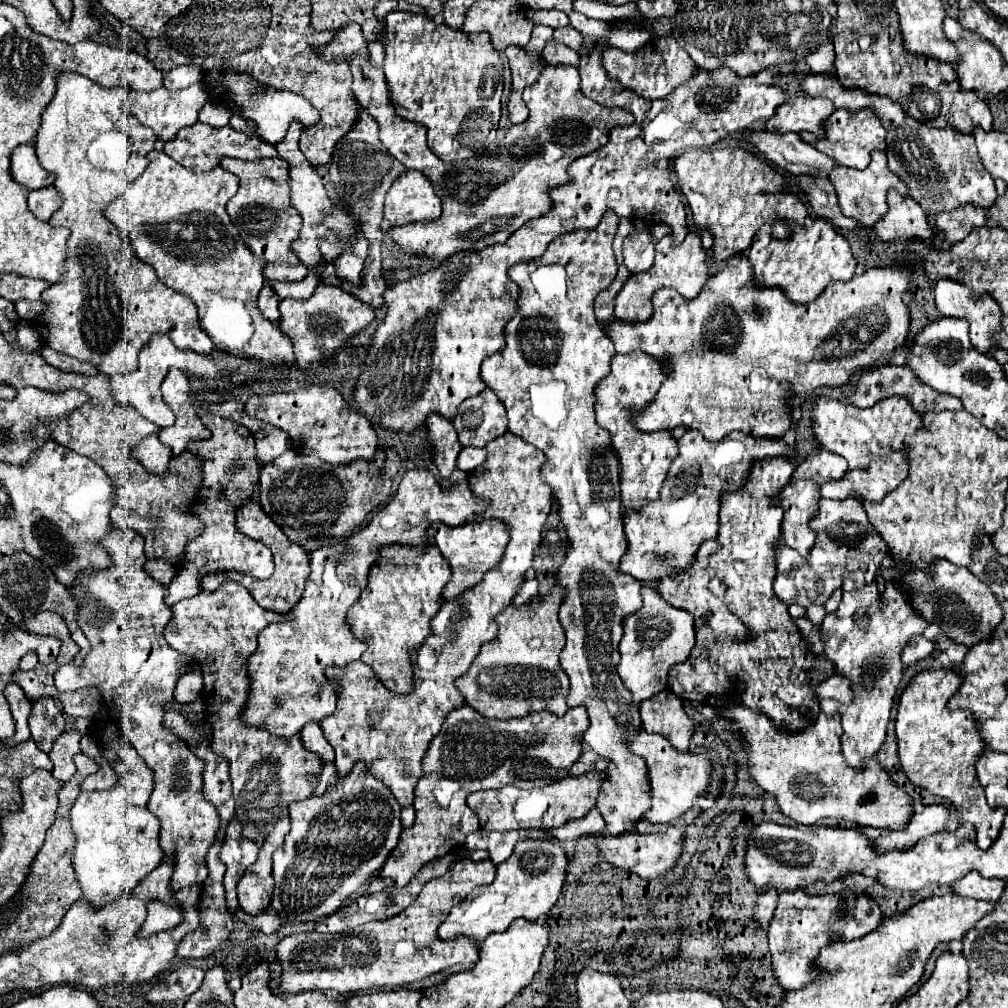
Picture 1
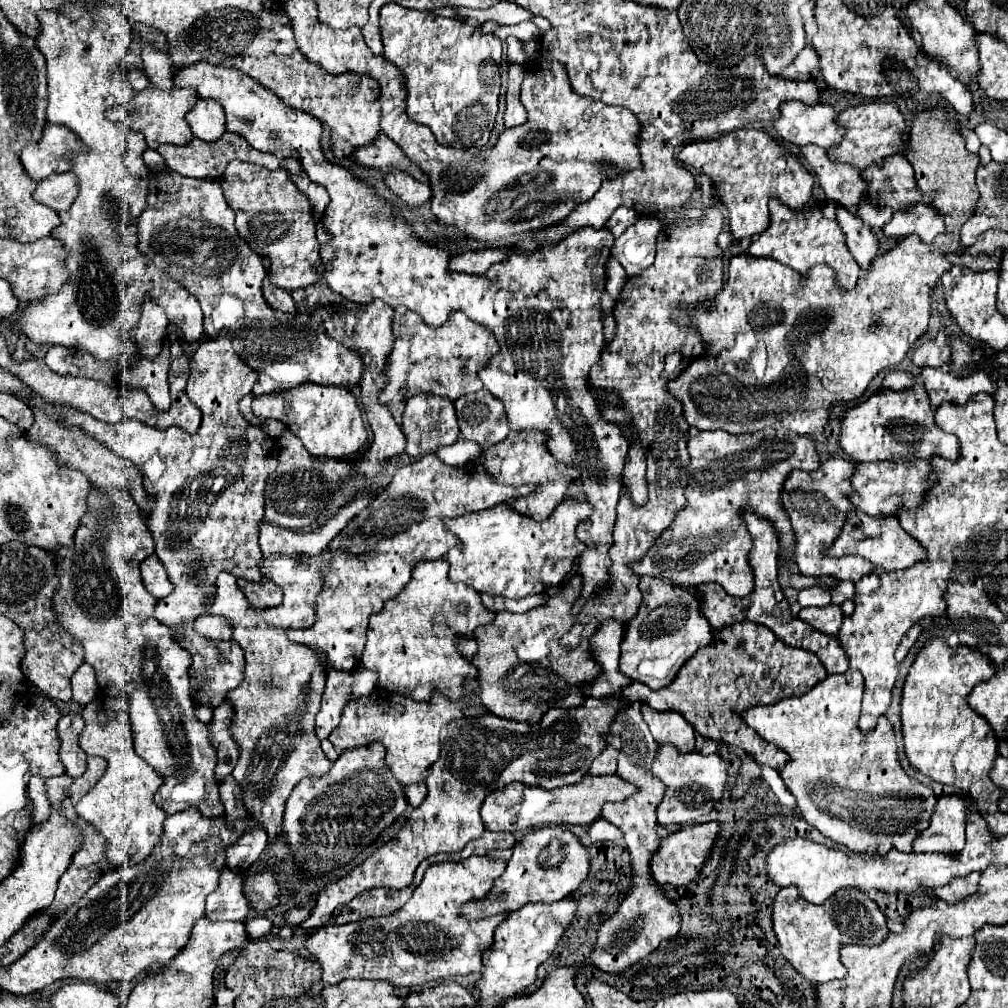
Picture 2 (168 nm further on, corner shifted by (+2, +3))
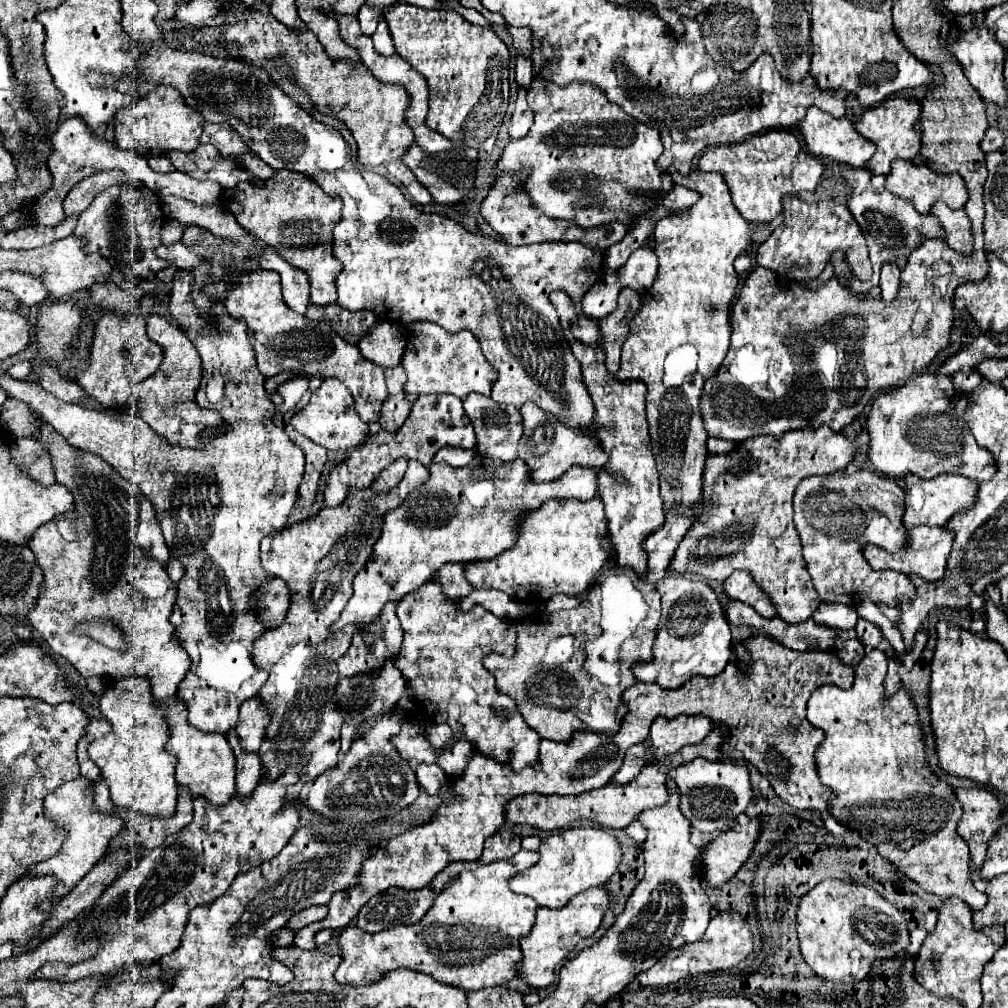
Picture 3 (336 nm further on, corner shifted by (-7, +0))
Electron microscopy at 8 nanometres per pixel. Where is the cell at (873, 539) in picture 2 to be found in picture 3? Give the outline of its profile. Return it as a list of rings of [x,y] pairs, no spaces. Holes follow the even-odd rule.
[[[916,526],[910,530],[910,546],[906,550],[902,550],[902,554],[892,556],[876,546],[866,546],[864,554],[874,570],[896,570],[896,572],[904,572],[904,574],[916,574],[926,582],[936,582],[936,580],[944,578],[952,542],[954,542],[954,534],[950,530],[942,530],[938,526]]]

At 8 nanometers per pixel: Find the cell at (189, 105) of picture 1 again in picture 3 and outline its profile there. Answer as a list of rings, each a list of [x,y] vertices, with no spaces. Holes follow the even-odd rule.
[[[156,86],[136,104],[118,110],[114,116],[114,140],[120,148],[138,152],[146,158],[164,156],[172,150],[192,152],[198,146],[198,138],[202,134],[204,118],[194,108],[182,104],[182,94],[172,86]]]

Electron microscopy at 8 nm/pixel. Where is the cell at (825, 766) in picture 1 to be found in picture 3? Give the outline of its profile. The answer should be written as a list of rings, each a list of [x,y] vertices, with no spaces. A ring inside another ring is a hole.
[[[874,648],[858,664],[856,682],[850,690],[842,690],[834,684],[824,684],[816,688],[808,698],[808,720],[826,732],[826,740],[816,750],[816,760],[820,780],[836,794],[834,802],[830,802],[830,812],[840,822],[858,830],[858,834],[868,840],[868,844],[876,846],[880,856],[892,862],[910,880],[918,882],[926,892],[940,898],[956,896],[964,900],[972,910],[980,910],[986,906],[988,896],[976,890],[970,882],[970,850],[966,840],[956,832],[958,822],[962,820],[962,806],[948,782],[936,776],[932,778],[932,770],[924,754],[924,734],[918,710],[908,690],[902,686],[894,696],[884,696],[886,664],[888,654]]]

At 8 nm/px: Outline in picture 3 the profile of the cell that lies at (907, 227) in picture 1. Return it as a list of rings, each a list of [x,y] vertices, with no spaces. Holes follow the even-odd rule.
[[[942,201],[936,202],[932,208],[931,213],[942,218],[942,226],[946,230],[946,244],[952,250],[970,254],[972,252],[972,222],[966,216],[964,210],[952,212],[950,208]]]

